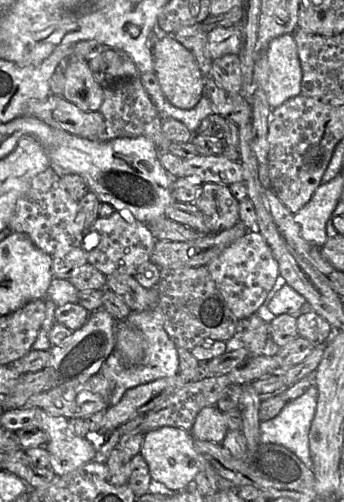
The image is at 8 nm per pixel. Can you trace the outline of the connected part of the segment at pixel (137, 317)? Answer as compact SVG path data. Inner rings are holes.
M160 297L153 309L141 312L132 311L124 322L128 327L138 331L142 335L144 339L144 354L140 364L128 365L122 359L120 353L114 350L104 362L99 372L109 381L113 381L114 387L109 406L116 405L130 388L179 373L178 348L165 329L164 310Z

